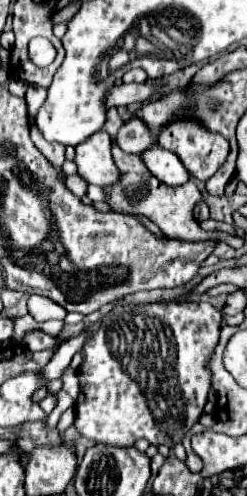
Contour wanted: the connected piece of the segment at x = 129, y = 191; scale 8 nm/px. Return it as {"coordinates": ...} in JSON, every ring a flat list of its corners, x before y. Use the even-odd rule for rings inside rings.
{"coordinates":[[116,143,112,145,112,157,114,157,114,163,118,167,122,179,118,181,118,189,104,189,106,203,110,205,110,209,120,211,120,213,144,215,152,223,156,223,160,227,160,231,168,237,178,237,184,241,210,239,210,233,202,231,198,227,198,221,192,217,192,209,194,209,196,201,202,199,198,187,192,181,180,185,178,189,170,189,162,181,158,181,154,175,150,175,150,171,146,169,146,165,142,163,142,159,138,155,124,153]]}

